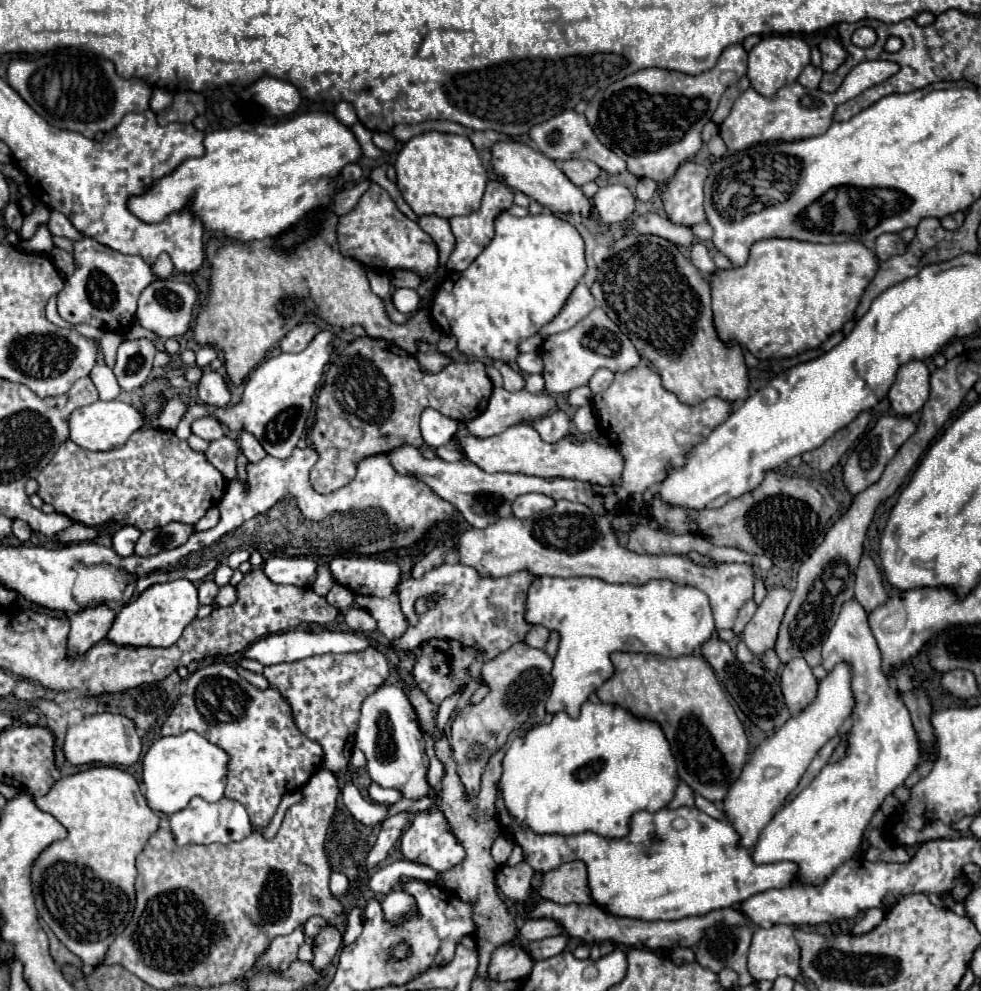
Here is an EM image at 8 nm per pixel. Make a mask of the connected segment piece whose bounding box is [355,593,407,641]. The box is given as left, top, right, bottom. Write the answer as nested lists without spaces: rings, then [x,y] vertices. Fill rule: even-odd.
[[[391,593],[389,597],[381,599],[381,597],[365,597],[365,595],[355,595],[355,603],[361,609],[367,609],[373,619],[377,621],[379,631],[391,641],[395,637],[401,637],[407,629],[407,619],[401,613],[399,607],[399,599],[395,593]]]

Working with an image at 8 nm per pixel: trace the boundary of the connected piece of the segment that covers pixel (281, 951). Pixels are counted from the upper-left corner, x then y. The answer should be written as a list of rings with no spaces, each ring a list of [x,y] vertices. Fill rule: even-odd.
[[[297,927],[289,935],[275,937],[269,947],[257,957],[251,973],[255,973],[255,969],[263,969],[263,965],[271,965],[271,969],[287,969],[291,961],[297,961],[297,949],[303,945],[303,941],[303,927]]]

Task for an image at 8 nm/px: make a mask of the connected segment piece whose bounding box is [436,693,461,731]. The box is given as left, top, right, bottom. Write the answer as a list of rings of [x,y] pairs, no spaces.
[[[455,693],[453,697],[449,697],[449,699],[445,699],[445,701],[441,703],[436,718],[436,723],[439,730],[445,730],[453,711],[459,703],[459,699],[461,699],[461,693]]]

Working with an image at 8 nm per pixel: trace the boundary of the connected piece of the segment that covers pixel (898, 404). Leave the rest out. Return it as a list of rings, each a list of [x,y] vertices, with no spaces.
[[[909,361],[899,367],[897,379],[889,389],[889,401],[895,413],[917,413],[929,397],[929,369],[923,361]]]

